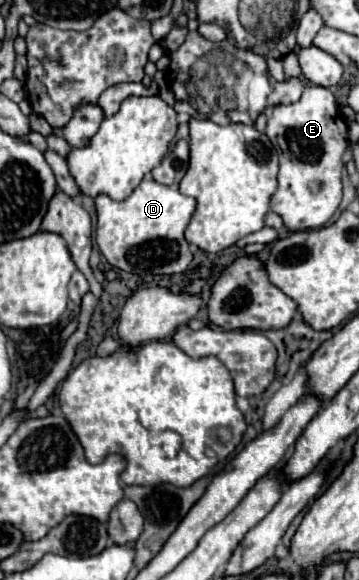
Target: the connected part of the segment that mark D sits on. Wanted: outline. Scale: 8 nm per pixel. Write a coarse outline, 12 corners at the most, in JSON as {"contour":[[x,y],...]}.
{"contour":[[144,178],[96,198],[96,244],[134,274],[192,262],[196,200]]}

